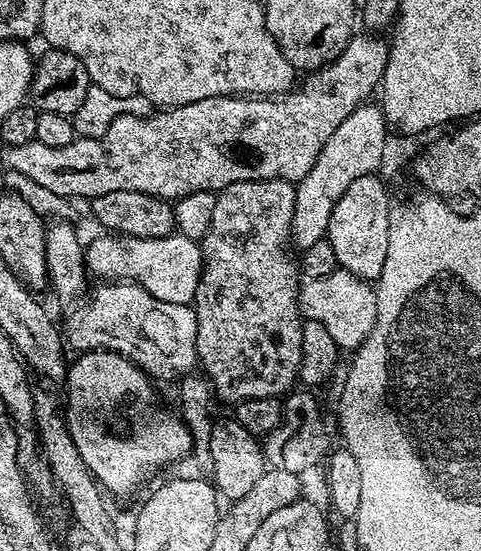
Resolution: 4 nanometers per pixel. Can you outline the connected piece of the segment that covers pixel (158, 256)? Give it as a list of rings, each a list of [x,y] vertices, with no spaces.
[[[104,233],[100,239],[86,247],[86,262],[89,272],[93,276],[101,275],[104,281],[131,281],[139,283],[158,301],[182,303],[196,298],[196,290],[200,284],[200,275],[204,272],[204,253],[197,240],[179,233],[173,233],[161,239],[133,239],[122,240],[115,234]]]

